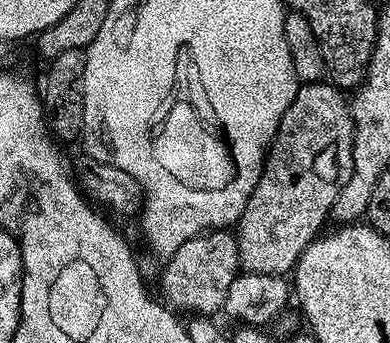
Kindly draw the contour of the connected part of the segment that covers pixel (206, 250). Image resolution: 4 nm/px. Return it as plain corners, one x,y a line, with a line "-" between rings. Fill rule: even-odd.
230,229
204,231
188,241
184,241
184,245
180,245
180,249
176,249
176,253
163,267
166,268
162,271
163,296
161,295
161,298
171,308
177,309
179,312
190,311
186,313
193,313
198,317
213,316
215,314
213,311
221,312
225,308
228,288
232,285
234,278
240,274
238,266
238,241
235,232

